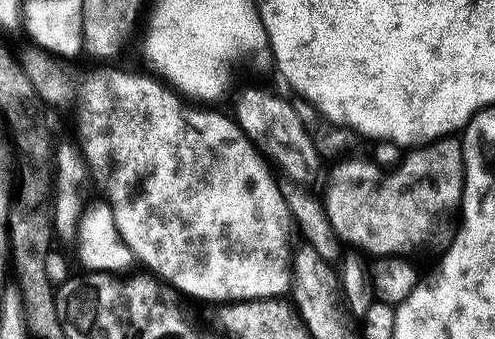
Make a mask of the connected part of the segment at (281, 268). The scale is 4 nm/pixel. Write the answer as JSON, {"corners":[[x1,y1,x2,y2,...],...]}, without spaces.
{"corners":[[113,68,109,74,99,74,99,78,107,82,107,86,103,86,103,90,107,90,107,94,103,94,103,98,107,98,107,110,99,110,99,106,83,106,83,102,79,102,79,118,73,122,73,129,79,133,77,146,81,151,81,157,88,171,93,175,94,181,96,178,100,188,103,189,102,197,113,212,113,220,117,224,117,232,121,232,121,240,125,240,132,255,138,261,140,258,148,266,144,267,154,277,168,282,173,289,179,291,180,295,188,299,189,297,200,298,203,302,227,304,286,295,293,285,293,245,291,246,293,219,290,206,286,203,286,196,283,194,283,186,273,173,268,159,264,158,255,144,247,139,234,117,227,115,226,118,225,115,218,114,215,108,196,108,184,101,170,85,164,84,158,77,150,77,146,78,143,74,130,74,129,71,120,68]]}

